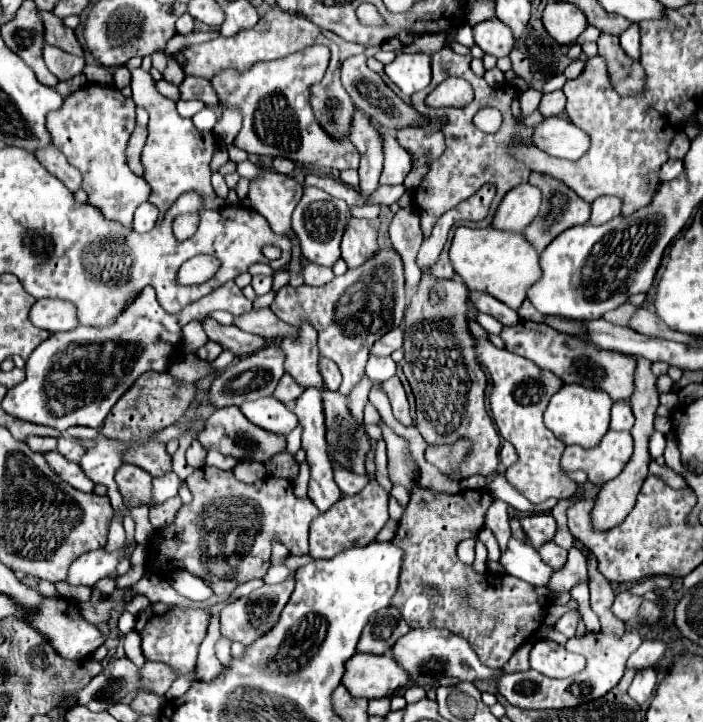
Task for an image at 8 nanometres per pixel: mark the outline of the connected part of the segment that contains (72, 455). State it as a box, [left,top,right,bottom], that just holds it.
[56,436,84,462]

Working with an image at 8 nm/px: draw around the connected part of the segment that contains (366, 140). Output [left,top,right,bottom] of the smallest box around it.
[350,112,382,196]

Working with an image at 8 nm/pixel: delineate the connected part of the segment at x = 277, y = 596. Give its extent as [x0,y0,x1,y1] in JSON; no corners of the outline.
[220,578,294,646]

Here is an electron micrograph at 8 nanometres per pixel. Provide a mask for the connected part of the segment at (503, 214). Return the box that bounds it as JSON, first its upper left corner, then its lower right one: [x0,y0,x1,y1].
[492,182,542,232]

